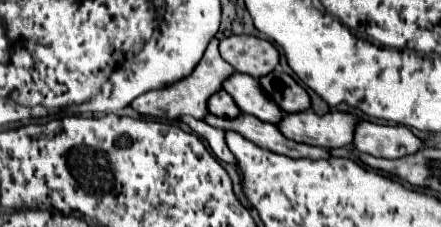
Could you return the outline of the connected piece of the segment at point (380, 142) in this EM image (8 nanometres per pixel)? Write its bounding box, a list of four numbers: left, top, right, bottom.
[354,122,424,158]

